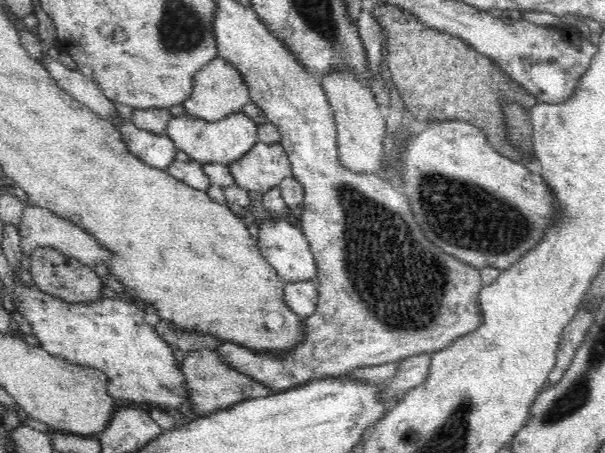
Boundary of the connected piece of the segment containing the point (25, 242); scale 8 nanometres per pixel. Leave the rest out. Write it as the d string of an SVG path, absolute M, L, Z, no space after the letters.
M26 206L17 229L20 232L22 251L26 257L30 257L38 248L52 247L62 253L62 255L77 259L88 267L94 267L94 265L105 265L108 267L108 261L112 259L112 251L106 250L102 244L98 244L98 240L86 232L84 228L56 215L52 210L45 207Z

